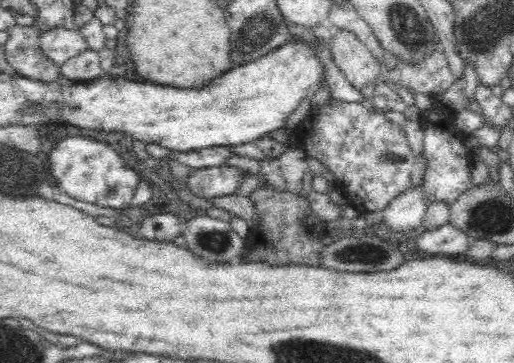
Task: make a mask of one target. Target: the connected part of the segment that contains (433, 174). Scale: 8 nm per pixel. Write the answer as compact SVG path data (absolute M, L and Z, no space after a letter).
M442 107L442 114L438 116L432 112L422 113L420 116L421 127L425 129L424 153L426 170L424 172L421 191L426 205L432 202L452 204L460 194L473 187L471 183L472 166L474 166L474 149L466 148L466 141L472 138L468 133L461 132L454 126L454 114L449 108Z

